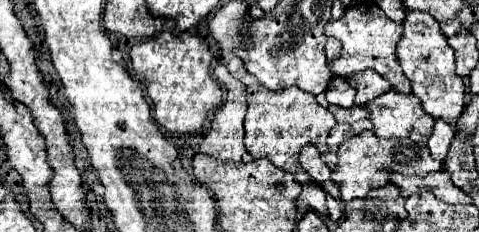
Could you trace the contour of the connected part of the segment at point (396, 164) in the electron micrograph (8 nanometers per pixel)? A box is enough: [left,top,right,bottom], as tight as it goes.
[331,130,443,202]

